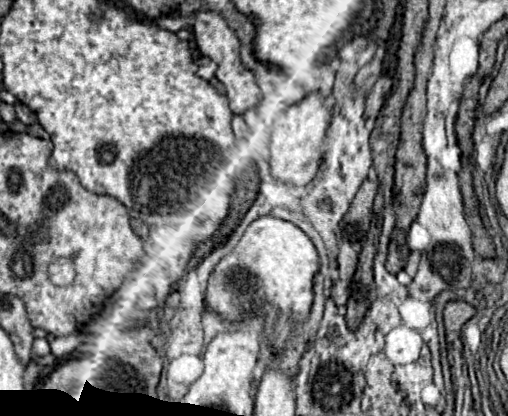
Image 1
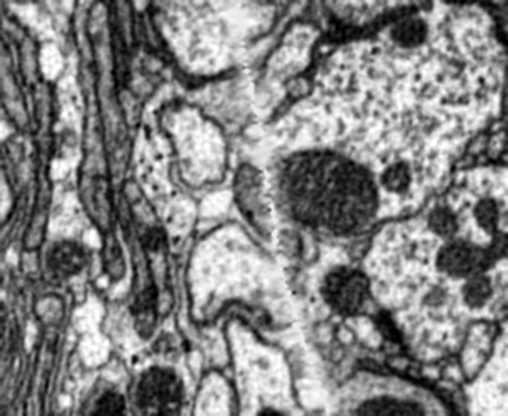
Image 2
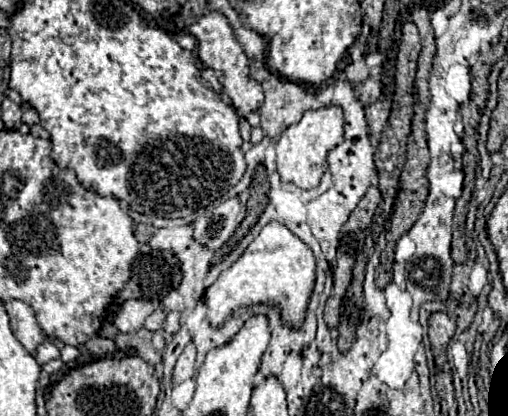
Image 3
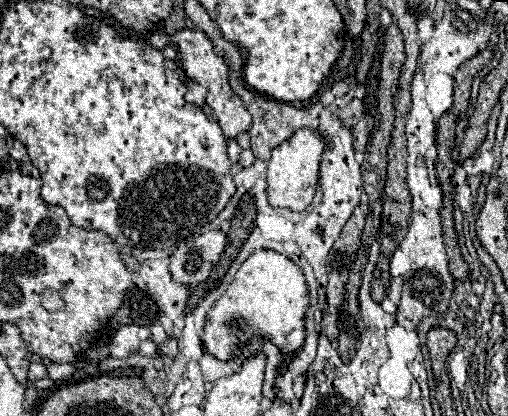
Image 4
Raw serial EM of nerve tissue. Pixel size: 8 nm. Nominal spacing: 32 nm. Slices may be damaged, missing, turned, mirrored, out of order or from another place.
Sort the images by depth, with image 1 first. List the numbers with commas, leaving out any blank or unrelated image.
1, 4, 2, 3

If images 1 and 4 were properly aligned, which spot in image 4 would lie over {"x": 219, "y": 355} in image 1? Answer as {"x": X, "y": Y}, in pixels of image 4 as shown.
{"x": 220, "y": 404}

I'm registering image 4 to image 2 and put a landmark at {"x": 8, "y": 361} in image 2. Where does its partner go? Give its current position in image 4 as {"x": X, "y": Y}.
{"x": 479, "y": 395}

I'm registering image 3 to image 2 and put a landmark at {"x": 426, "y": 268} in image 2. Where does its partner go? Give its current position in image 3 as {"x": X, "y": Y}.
{"x": 69, "y": 248}

